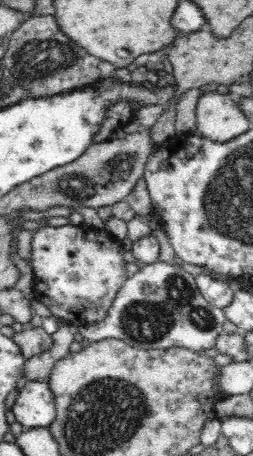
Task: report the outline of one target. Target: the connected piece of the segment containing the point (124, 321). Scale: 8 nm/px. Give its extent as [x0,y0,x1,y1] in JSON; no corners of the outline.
[77,262,227,353]

